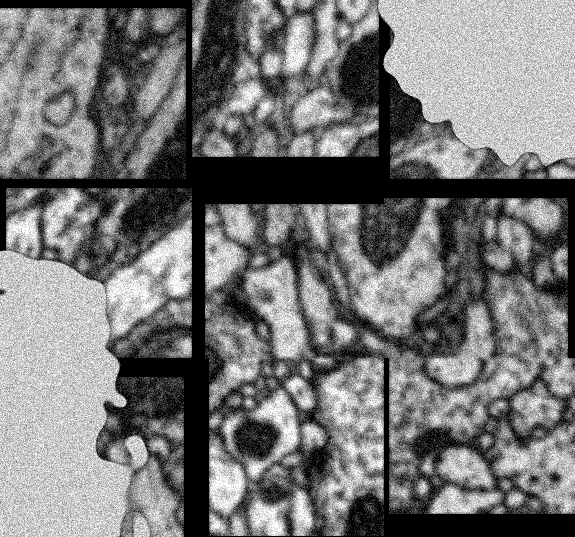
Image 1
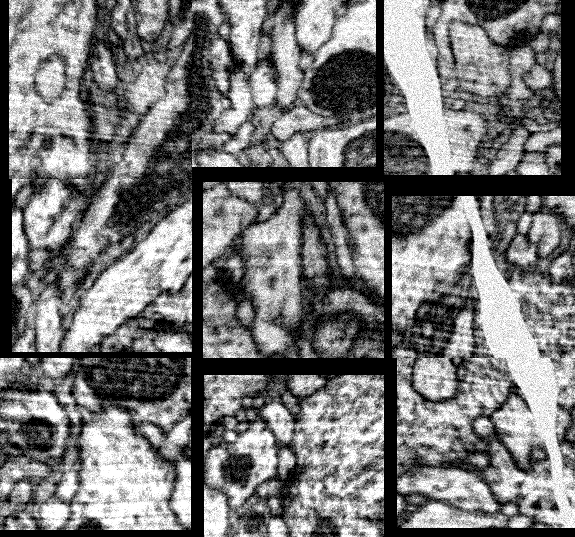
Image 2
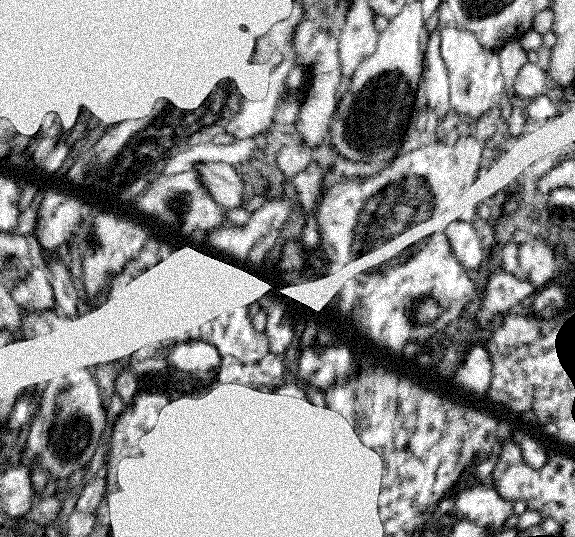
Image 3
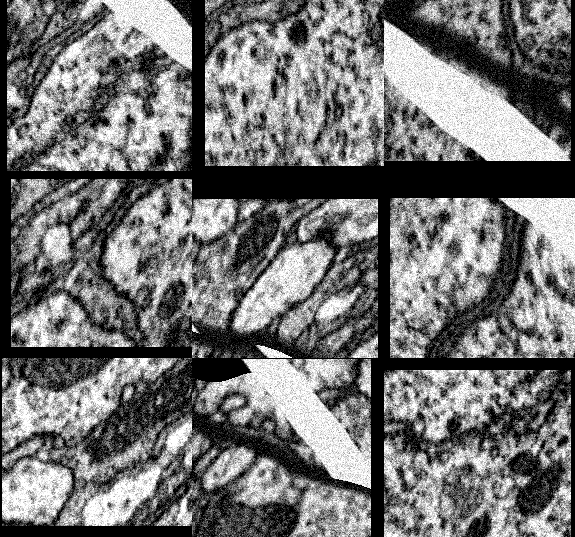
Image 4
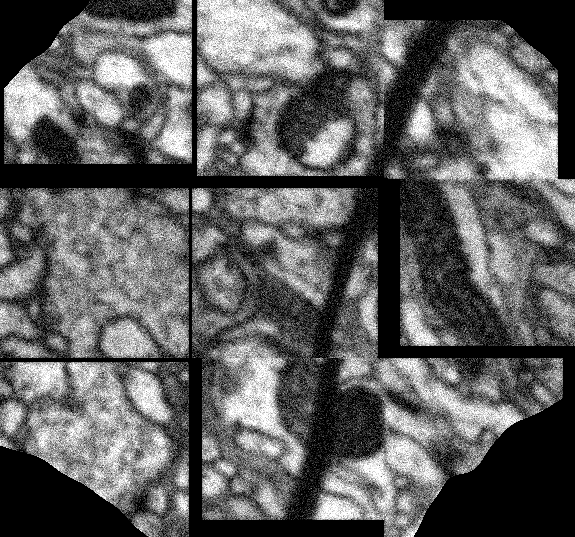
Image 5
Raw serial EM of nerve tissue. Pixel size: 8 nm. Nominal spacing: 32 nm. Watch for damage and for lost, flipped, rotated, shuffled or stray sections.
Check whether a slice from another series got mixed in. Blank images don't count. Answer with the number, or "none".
4

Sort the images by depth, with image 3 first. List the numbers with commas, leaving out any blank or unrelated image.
3, 5, 2, 1

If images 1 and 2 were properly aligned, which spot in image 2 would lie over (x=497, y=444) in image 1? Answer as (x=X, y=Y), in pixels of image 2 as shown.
(x=496, y=464)

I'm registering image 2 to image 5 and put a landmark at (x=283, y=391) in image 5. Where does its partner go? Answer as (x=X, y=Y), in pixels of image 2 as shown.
(x=415, y=224)

